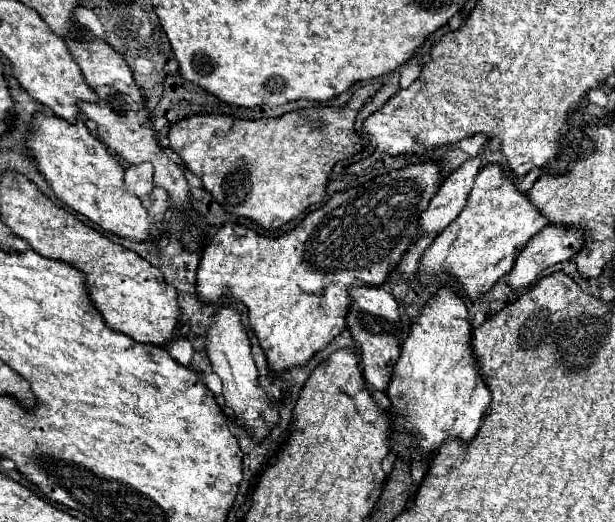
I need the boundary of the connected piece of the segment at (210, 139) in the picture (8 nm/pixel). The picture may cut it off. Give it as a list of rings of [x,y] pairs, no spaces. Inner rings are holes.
[[[369,84],[353,92],[351,100],[341,106],[315,106],[307,110],[287,112],[277,118],[263,120],[239,120],[221,114],[193,114],[177,122],[169,130],[169,148],[179,154],[183,164],[203,180],[203,188],[231,214],[245,216],[265,230],[277,230],[289,220],[297,218],[303,210],[317,204],[325,196],[327,176],[331,168],[361,150],[363,140],[355,134],[355,114],[361,110],[365,100],[375,94],[375,86]]]

